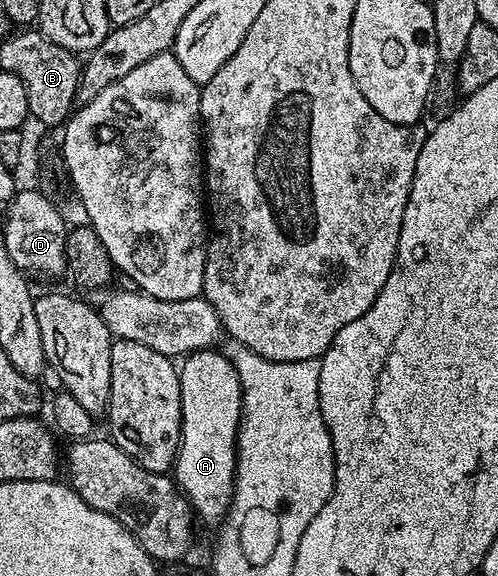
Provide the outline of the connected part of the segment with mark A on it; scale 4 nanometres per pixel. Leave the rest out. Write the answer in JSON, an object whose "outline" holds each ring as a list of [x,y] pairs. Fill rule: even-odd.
{"outline":[[[194,351],[181,361],[180,402],[182,441],[174,460],[172,479],[190,501],[195,517],[217,525],[234,499],[234,471],[238,465],[238,424],[242,421],[240,378],[221,351]]]}

